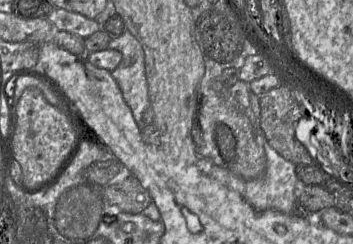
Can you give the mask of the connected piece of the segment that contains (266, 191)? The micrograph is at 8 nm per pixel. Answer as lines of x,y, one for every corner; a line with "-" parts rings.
251,91
250,105
244,113
250,120
254,132
256,131
258,135
256,136
257,142
261,144
265,150
267,166
264,175
255,180
245,181
233,172
225,168
213,165
210,170
209,176
224,187
239,193
255,209
265,210
265,206
267,205
279,205
282,207
289,207
290,209
296,209
297,211
296,200
298,198
298,189
300,188
300,186
306,185
301,184
298,180
296,175
296,165
284,159
268,144
260,125
260,97
255,95

